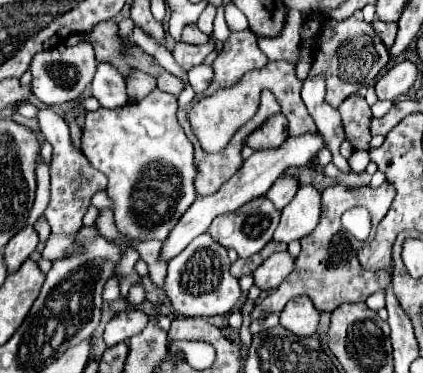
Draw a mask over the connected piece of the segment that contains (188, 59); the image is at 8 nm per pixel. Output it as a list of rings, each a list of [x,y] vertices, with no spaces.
[[[176,43],[174,47],[174,57],[178,61],[178,65],[182,65],[186,71],[200,65],[204,61],[204,57],[208,53],[212,53],[212,43],[206,43],[206,45],[188,45],[188,43]]]

